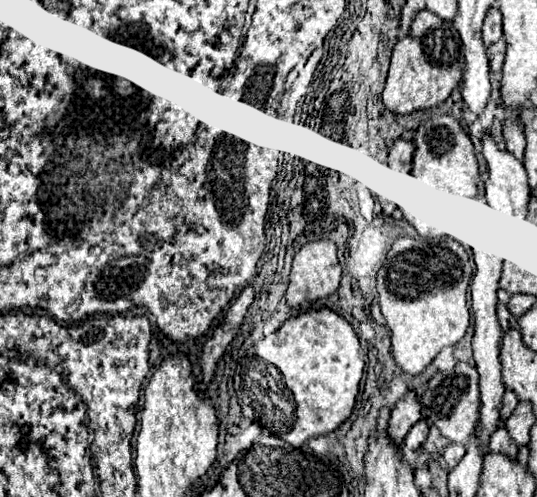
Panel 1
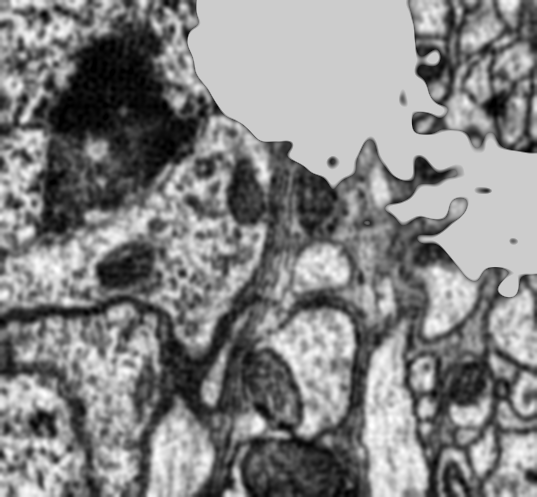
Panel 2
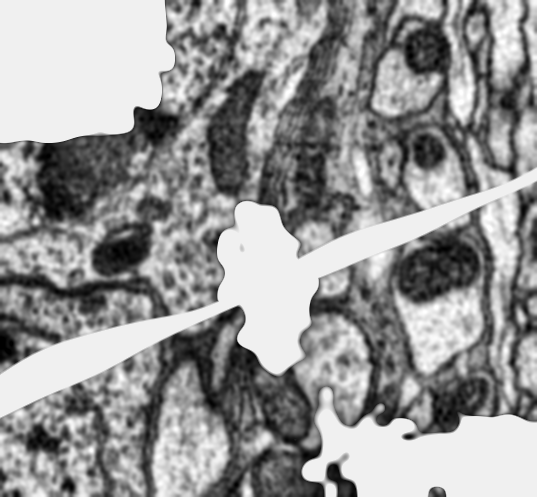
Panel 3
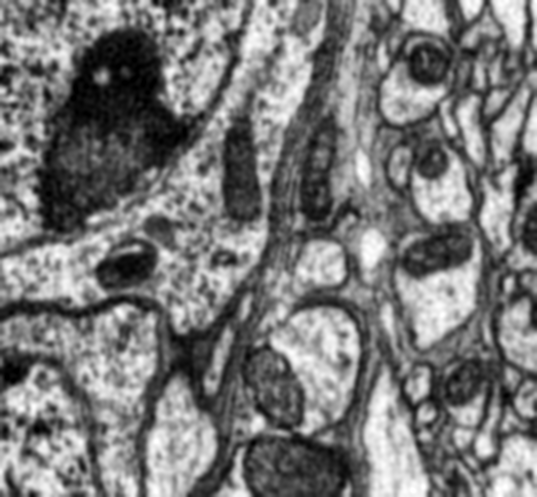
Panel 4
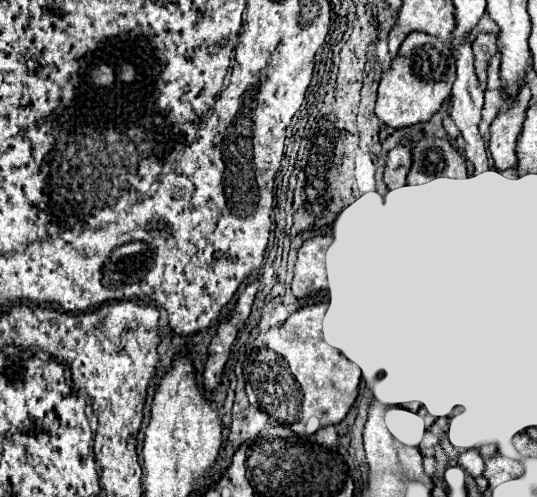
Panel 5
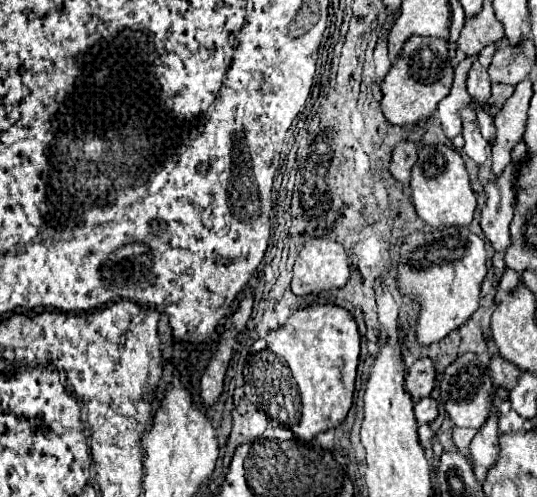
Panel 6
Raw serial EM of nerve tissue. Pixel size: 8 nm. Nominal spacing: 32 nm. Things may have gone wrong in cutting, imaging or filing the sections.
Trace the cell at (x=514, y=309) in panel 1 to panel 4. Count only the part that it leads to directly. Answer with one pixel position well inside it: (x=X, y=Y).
(x=536, y=282)

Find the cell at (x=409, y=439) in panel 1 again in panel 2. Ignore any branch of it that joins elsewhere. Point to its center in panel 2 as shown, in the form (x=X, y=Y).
(x=428, y=407)

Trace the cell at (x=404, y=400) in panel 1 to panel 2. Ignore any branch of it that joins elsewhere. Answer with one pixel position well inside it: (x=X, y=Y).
(x=424, y=375)

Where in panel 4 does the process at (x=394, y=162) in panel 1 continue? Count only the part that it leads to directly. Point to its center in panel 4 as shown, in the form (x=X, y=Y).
(x=398, y=168)

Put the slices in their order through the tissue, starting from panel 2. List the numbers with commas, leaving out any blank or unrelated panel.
2, 6, 4, 5, 3, 1

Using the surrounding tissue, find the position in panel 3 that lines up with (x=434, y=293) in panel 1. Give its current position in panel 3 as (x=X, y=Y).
(x=448, y=296)

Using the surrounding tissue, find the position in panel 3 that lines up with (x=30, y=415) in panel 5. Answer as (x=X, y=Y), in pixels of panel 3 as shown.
(x=36, y=429)

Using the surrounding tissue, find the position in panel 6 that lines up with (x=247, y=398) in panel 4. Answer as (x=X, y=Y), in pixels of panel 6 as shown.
(x=247, y=398)

